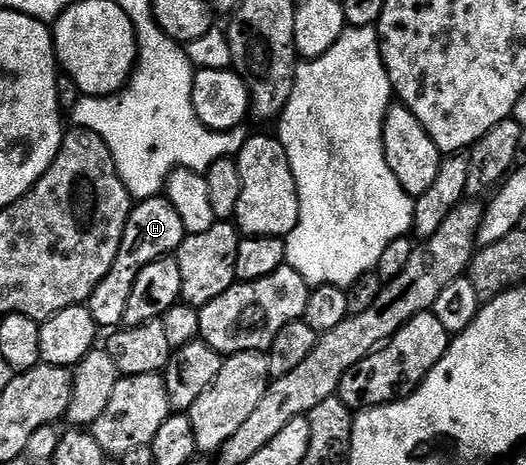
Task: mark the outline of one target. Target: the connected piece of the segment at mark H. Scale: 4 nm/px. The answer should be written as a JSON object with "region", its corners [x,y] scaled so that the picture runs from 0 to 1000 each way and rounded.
{"region":[[[304,417],[266,430],[251,445],[249,467],[241,473],[234,518],[226,531],[222,555],[184,622],[184,632],[165,643],[162,660],[173,669],[181,695],[190,708],[228,703],[238,684],[238,665],[245,652],[245,624],[257,604],[257,587],[266,585],[283,563],[308,551],[338,544],[348,510],[357,505],[352,486],[338,465],[337,452],[317,430],[316,419]]]}

